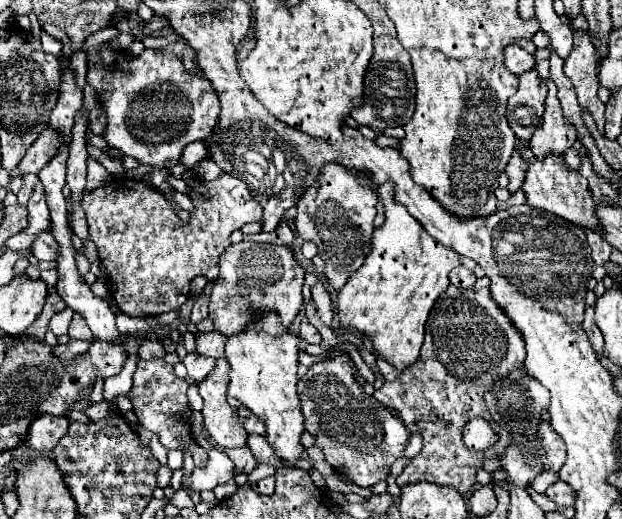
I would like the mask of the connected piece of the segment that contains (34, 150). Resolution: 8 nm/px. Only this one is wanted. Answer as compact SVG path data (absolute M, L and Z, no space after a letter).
M47 127L37 141L29 147L27 155L21 159L19 163L19 173L21 175L29 175L29 173L39 173L49 161L51 157L57 153L57 147L61 145L61 137L59 133L55 133L51 127Z

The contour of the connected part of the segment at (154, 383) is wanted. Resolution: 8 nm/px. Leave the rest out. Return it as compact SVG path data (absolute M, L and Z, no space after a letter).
M153 357L147 361L139 361L137 371L133 375L133 389L129 393L129 399L133 401L133 413L137 415L139 425L157 433L167 449L181 449L183 453L189 451L193 459L207 459L207 451L195 445L191 439L191 427L189 427L191 409L187 401L187 389L189 383L173 373L173 365Z

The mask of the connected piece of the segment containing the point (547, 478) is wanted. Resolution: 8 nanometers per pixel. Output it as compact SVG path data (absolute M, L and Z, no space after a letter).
M544 471L541 475L537 476L532 482L531 487L537 493L545 493L547 488L559 480L559 474L551 471Z

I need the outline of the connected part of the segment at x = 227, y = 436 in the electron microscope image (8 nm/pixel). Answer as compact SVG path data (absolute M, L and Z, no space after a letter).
M219 359L215 369L199 383L199 393L203 397L203 425L207 435L219 447L245 447L247 431L237 419L237 409L227 403L229 387L229 363Z

